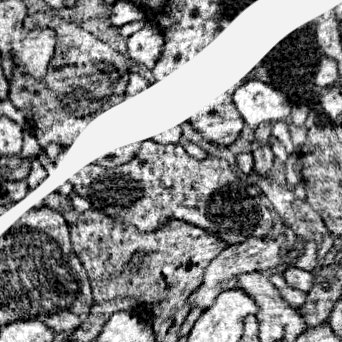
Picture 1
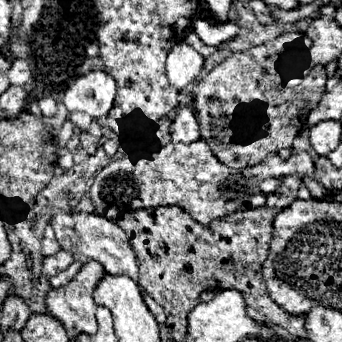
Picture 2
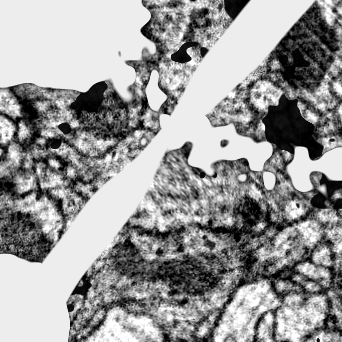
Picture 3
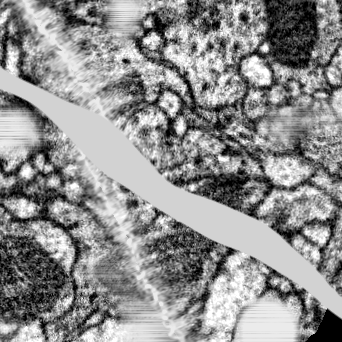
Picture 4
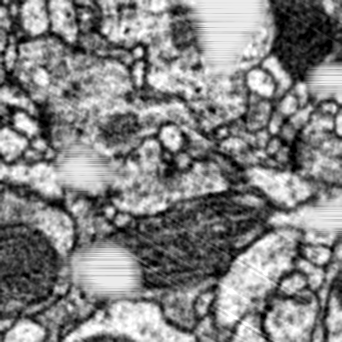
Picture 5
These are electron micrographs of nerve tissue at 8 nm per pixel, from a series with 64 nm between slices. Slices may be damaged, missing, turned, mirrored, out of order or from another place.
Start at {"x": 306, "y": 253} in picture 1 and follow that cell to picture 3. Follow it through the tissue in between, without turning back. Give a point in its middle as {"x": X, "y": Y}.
{"x": 321, "y": 256}

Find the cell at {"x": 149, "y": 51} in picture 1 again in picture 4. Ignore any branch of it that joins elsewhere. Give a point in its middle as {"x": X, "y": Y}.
{"x": 154, "y": 39}

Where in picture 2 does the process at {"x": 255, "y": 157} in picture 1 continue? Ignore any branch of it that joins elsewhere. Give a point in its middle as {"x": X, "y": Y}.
{"x": 89, "y": 141}

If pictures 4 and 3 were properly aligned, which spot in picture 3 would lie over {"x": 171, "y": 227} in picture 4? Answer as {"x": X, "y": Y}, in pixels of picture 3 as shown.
{"x": 208, "y": 239}

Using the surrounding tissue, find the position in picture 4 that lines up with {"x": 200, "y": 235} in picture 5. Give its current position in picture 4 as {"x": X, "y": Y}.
{"x": 187, "y": 246}

